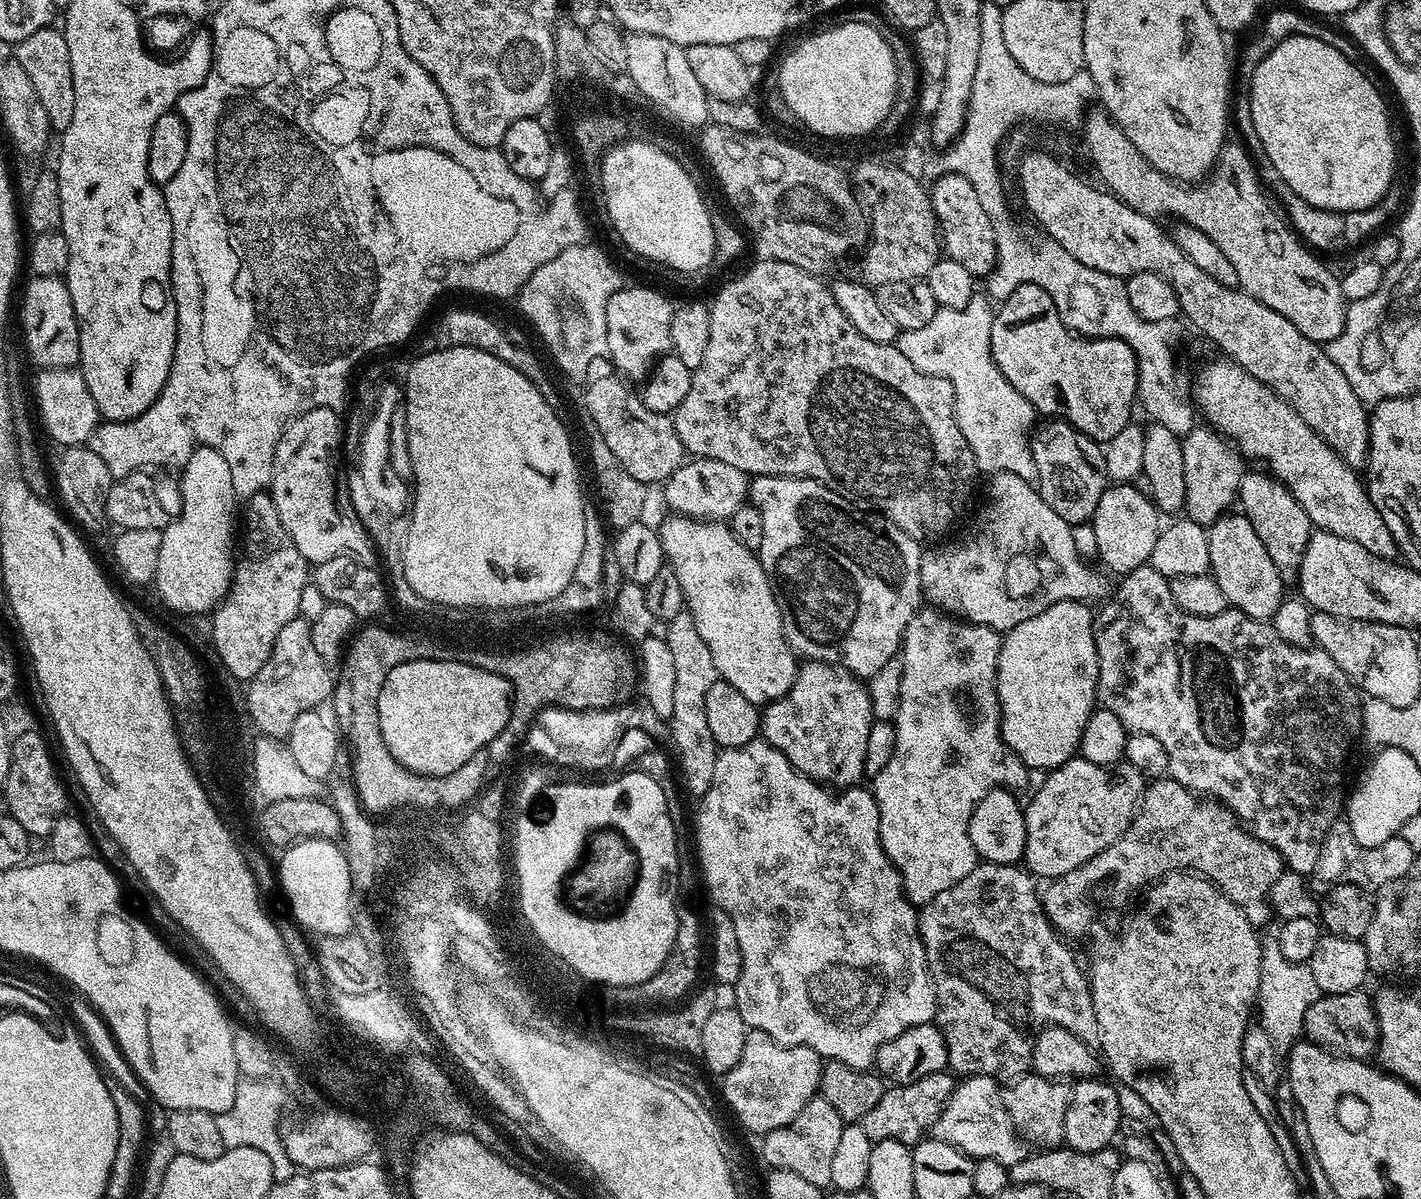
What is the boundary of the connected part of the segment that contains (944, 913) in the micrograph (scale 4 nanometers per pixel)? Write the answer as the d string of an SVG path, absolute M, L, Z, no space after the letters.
M980 862L962 882L934 894L919 909L918 930L938 1001L935 1023L946 1042L948 1068L961 1077L1016 1078L1027 1073L1036 1034L1042 1028L1065 1028L1085 1042L1095 1041L1100 1035L1089 977L1044 915L1035 883L1032 873L1023 867Z

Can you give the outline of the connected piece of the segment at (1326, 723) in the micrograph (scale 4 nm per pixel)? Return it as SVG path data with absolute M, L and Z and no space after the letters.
M1151 563L1138 566L1138 570L1133 572L1123 573L1121 580L1124 581L1117 588L1115 585L1114 591L1107 597L1108 605L1094 616L1094 642L1100 659L1096 683L1099 703L1106 710L1114 710L1114 714L1118 714L1122 726L1126 726L1129 733L1154 734L1154 738L1158 738L1158 742L1166 746L1166 754L1170 754L1168 771L1171 779L1177 780L1183 787L1201 797L1223 804L1237 820L1246 825L1251 835L1278 850L1287 871L1312 873L1314 862L1318 862L1318 854L1322 854L1322 842L1345 807L1344 759L1348 756L1352 739L1359 737L1362 732L1362 700L1352 681L1348 679L1342 666L1338 666L1338 662L1330 658L1330 654L1315 646L1295 648L1280 637L1271 623L1255 620L1235 610L1226 610L1217 616L1192 616L1189 612L1183 612L1178 602L1174 602L1174 594L1170 594L1169 577L1163 576Z

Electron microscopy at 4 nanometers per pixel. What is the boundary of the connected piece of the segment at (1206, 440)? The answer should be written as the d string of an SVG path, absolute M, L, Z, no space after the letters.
M1194 426L1181 439L1182 466L1186 469L1186 509L1187 519L1196 524L1211 526L1229 511L1231 504L1237 503L1240 495L1240 477L1246 464L1231 443L1225 442L1211 427Z

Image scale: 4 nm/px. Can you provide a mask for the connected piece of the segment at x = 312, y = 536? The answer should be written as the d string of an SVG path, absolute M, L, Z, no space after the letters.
M311 408L309 412L289 419L274 454L270 491L278 518L282 518L282 526L286 526L286 534L290 534L294 546L298 546L298 554L302 554L309 565L315 566L339 556L353 556L359 564L375 565L378 553L368 533L359 523L347 524L336 501L336 455L338 458L342 452L341 437L342 416L335 408Z

